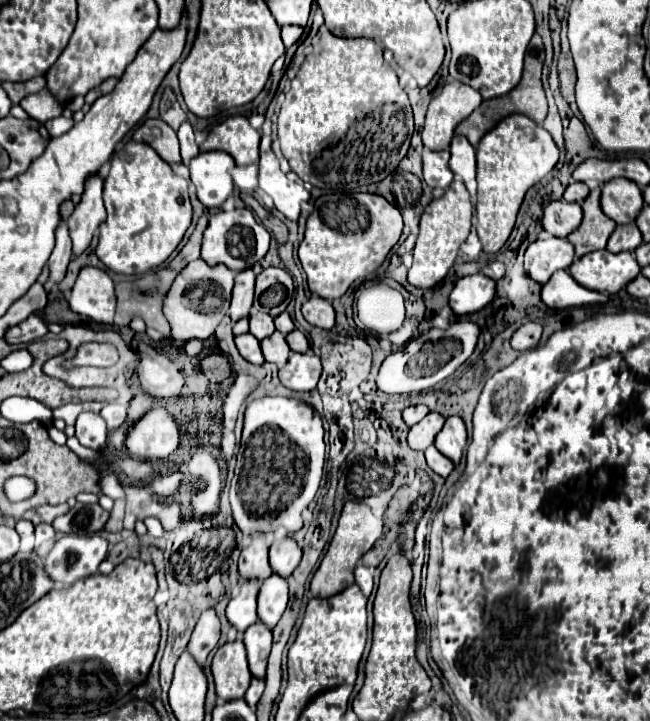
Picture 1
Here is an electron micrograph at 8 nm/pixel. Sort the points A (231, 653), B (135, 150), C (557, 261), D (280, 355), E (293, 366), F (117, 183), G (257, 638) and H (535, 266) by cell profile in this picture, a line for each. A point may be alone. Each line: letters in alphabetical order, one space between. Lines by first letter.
A
B F
C H
D
E
G

